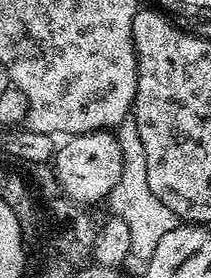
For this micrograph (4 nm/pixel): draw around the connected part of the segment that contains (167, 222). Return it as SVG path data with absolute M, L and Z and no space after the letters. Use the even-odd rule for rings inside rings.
M132 112L128 113L120 125L115 129L117 140L120 141L121 156L124 159L124 168L121 170L120 179L116 183L115 188L109 194L107 205L111 208L110 212L120 217L125 221L131 230L131 251L130 254L136 258L141 258L141 261L147 261L152 253L155 251L157 245L159 245L160 237L163 237L164 233L169 233L171 229L179 225L177 215L173 210L167 208L167 205L163 204L163 201L159 200L159 197L155 196L155 193L151 192L151 187L147 182L147 159L144 156L143 143L139 138L138 122L135 121Z

